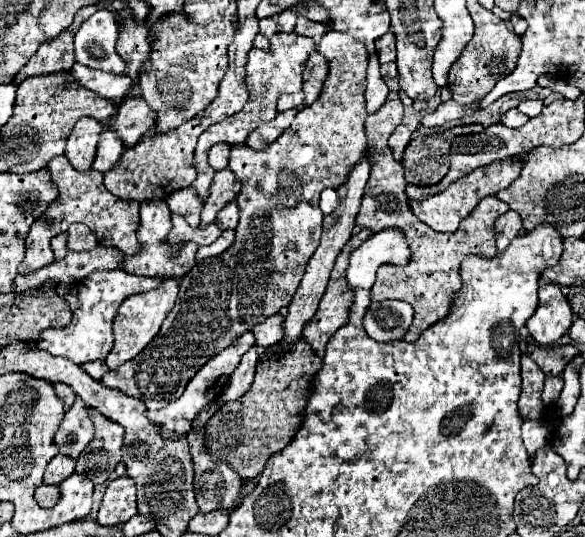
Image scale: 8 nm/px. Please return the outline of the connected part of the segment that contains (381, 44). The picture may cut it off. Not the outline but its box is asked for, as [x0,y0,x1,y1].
[376,33,396,63]

